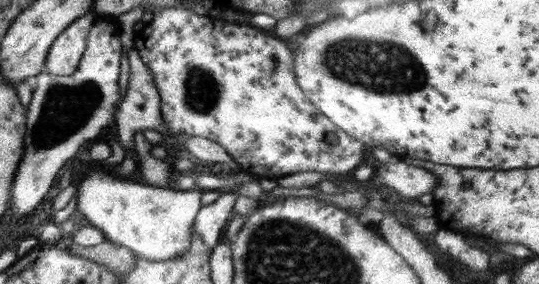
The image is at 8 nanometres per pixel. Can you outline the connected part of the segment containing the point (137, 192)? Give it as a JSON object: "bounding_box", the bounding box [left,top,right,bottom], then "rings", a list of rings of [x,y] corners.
{"bounding_box":[76,162,202,261],"rings":[[[93,162],[79,165],[83,169],[81,177],[76,178],[77,207],[92,227],[99,229],[106,240],[130,249],[139,258],[149,261],[167,261],[182,256],[188,249],[193,237],[196,214],[202,208],[201,192],[177,191],[173,188],[157,188],[147,184],[135,183],[132,180],[114,176],[108,167],[99,166]]]}

